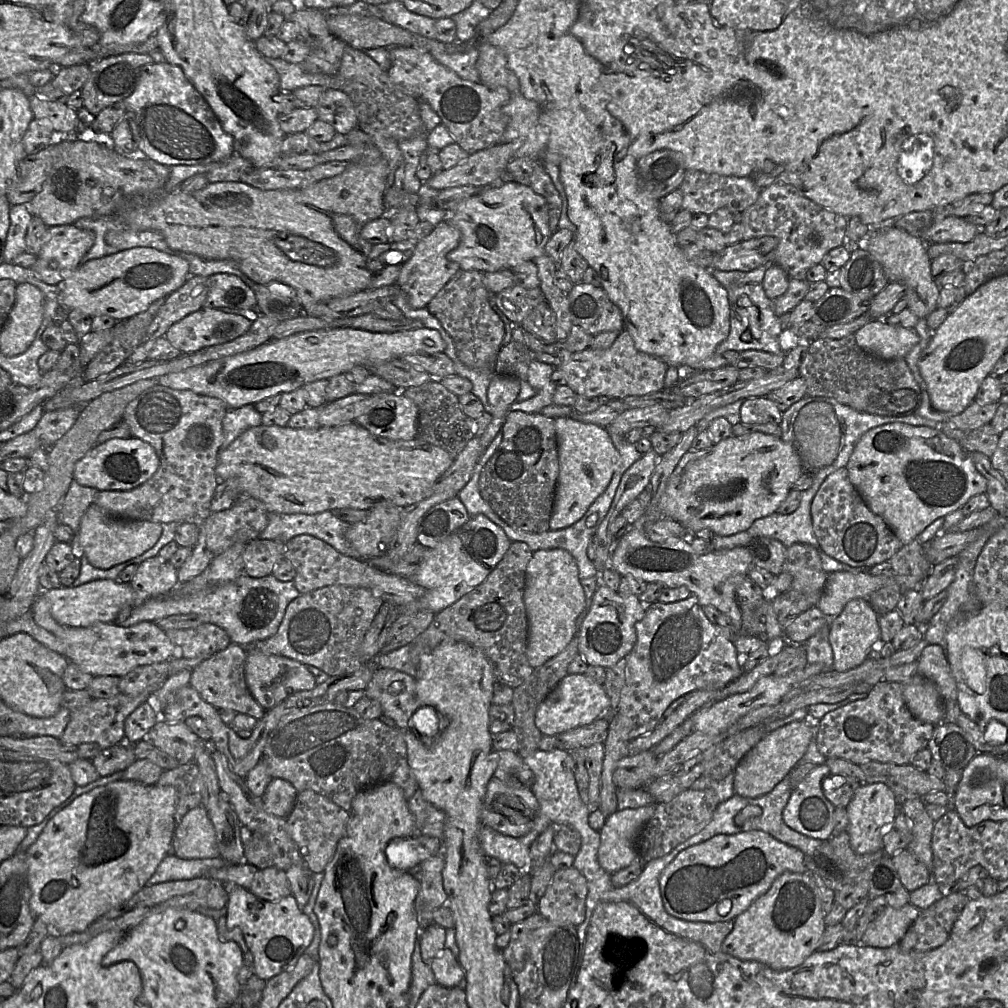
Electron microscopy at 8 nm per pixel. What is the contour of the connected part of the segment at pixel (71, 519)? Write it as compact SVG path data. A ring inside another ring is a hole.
M73 479L65 497L57 507L58 524L69 526L73 530L74 537L83 514L94 503L97 492L95 488L81 486Z

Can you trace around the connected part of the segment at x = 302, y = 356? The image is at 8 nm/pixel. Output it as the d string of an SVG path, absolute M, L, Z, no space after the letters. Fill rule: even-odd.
M425 327L393 333L354 328L327 328L270 340L239 354L163 375L158 378L157 383L217 398L227 408L239 408L277 394L294 391L317 380L329 380L336 375L349 372L358 365L368 369L374 364L401 358L407 354L434 354L444 352L445 348L446 343L440 333Z

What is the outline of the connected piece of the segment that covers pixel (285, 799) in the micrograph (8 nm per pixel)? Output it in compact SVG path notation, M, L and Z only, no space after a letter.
M273 778L263 796L264 809L267 813L286 818L291 812L298 791L287 780Z

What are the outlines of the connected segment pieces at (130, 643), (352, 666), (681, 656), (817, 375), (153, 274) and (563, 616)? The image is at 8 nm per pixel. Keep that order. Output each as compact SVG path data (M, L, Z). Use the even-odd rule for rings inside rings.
M40 594L34 600L30 611L37 625L54 634L65 645L64 657L82 672L93 677L121 678L138 666L169 661L177 655L177 647L155 622L142 621L130 627L111 622L96 623L89 627L69 627L53 619L48 602Z
M332 585L299 595L286 608L277 632L265 640L245 646L246 651L258 650L312 665L328 676L357 671L372 661L363 661L360 645L383 601L370 590Z
M695 594L673 603L655 602L647 605L644 617L636 622L636 642L625 657L626 681L621 691L617 714L621 717L622 737L634 740L651 732L670 704L695 690L721 690L743 672L743 661L733 639L717 624L709 621Z
M854 334L841 339L817 338L811 341L799 367L799 376L807 383L807 396L834 398L859 412L892 417L917 415L922 402L920 387L904 358L885 360L868 353L857 345Z
M135 247L79 265L60 285L60 310L78 310L90 317L106 315L116 321L144 312L160 298L180 288L189 273L188 262L150 247Z
M564 549L537 550L526 567L523 596L528 620L526 657L534 669L563 651L576 635L576 620L585 608L578 566Z

